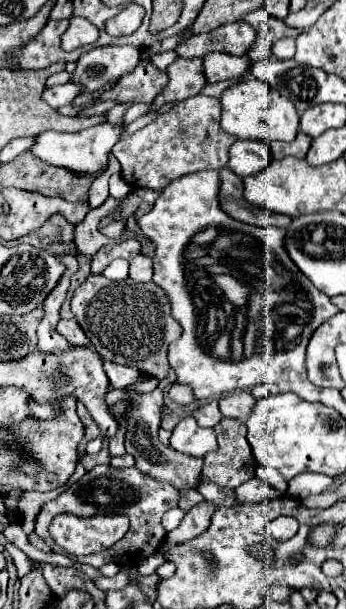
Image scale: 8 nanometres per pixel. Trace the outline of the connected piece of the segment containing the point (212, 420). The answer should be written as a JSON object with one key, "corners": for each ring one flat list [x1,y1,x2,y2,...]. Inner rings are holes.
{"corners":[[213,400,213,402,209,402,209,404,201,406,201,408,197,408,197,410,193,412,193,416,195,416,195,420,197,420,199,426,201,426,201,424,215,424,215,426,217,426,219,420,223,418,217,400]]}

